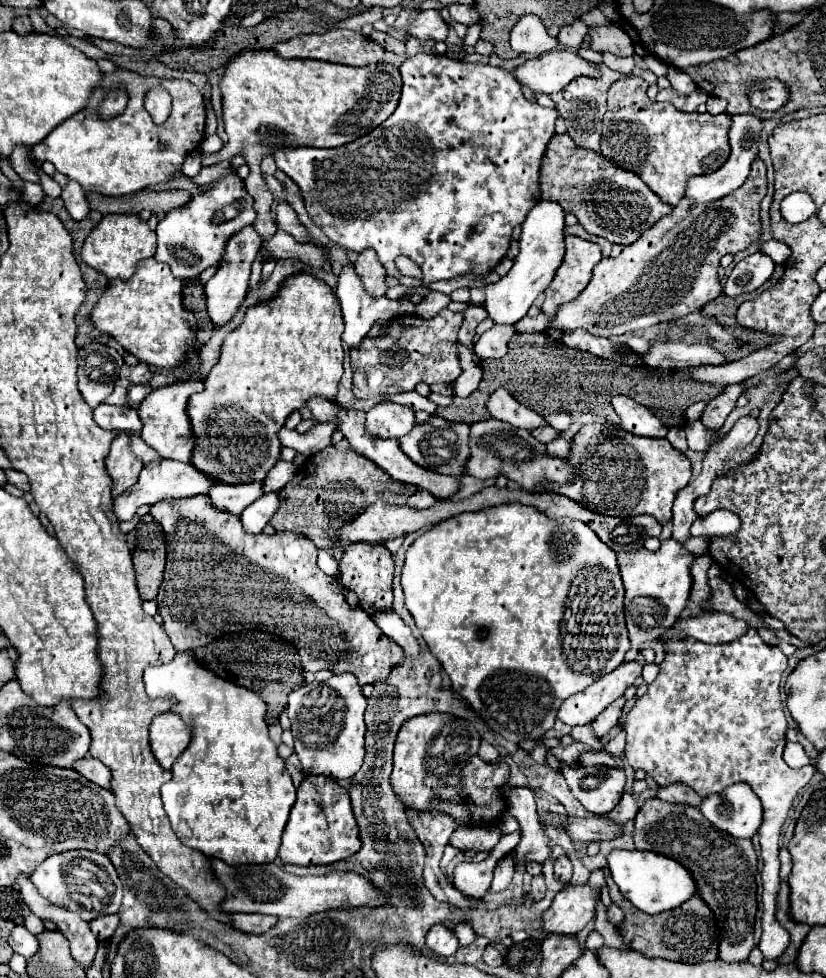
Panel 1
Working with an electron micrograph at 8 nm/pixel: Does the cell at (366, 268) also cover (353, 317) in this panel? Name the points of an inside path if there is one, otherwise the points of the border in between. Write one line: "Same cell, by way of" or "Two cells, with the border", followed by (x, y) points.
Two cells, with the border (354, 264), (356, 275), (359, 276), (360, 281), (363, 283), (364, 289), (368, 292), (368, 295), (371, 295), (375, 298), (380, 298), (386, 295)

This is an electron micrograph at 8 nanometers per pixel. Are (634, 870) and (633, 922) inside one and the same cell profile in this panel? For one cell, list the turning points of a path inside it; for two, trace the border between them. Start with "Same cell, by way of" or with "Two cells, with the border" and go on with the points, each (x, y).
Two cells, with the border (608, 866), (612, 873), (612, 879), (620, 888), (621, 894), (640, 911), (644, 911), (645, 914), (657, 915), (662, 913), (662, 911), (673, 909)

